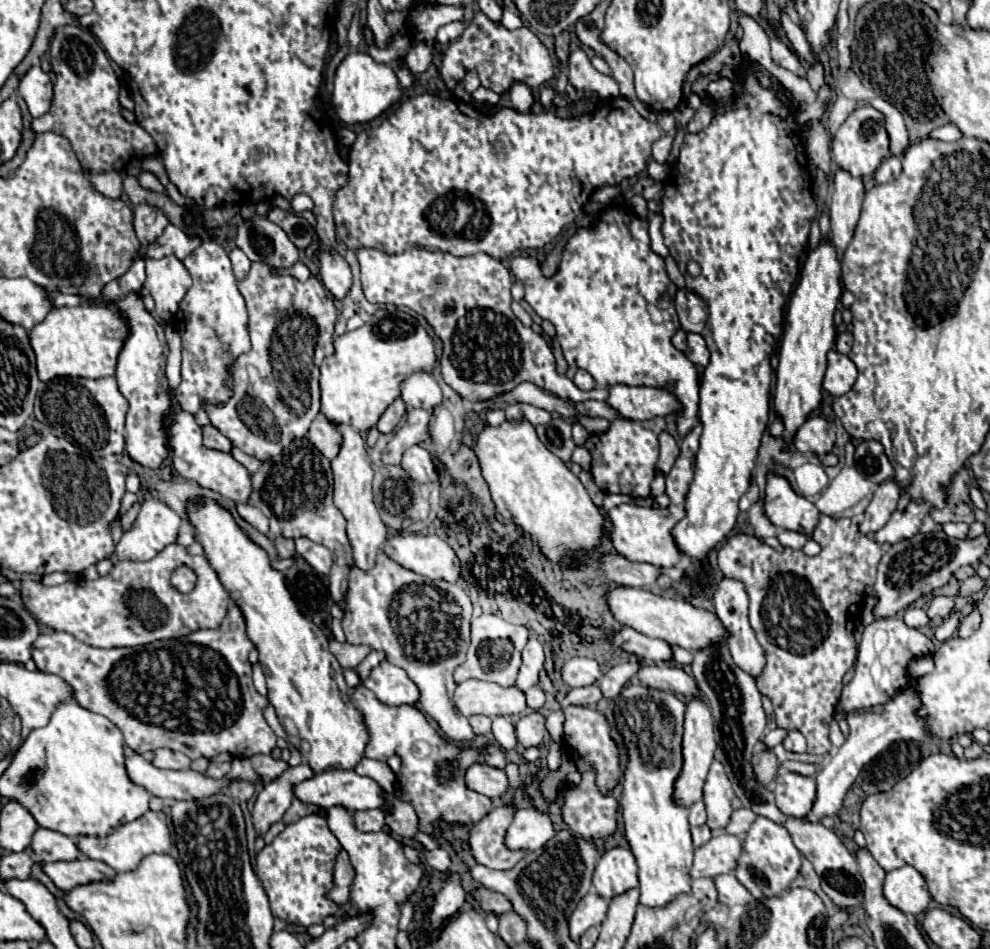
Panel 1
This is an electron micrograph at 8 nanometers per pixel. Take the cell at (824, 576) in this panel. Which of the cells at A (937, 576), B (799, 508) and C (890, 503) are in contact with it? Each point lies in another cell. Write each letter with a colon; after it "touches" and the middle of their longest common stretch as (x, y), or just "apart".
A: touches (877, 567)
B: touches (815, 527)
C: touches (862, 533)

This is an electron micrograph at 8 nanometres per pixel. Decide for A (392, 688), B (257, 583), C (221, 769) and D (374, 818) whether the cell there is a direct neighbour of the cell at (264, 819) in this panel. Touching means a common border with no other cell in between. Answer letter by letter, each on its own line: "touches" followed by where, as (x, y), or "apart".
A: apart
B: touches (309, 765)
C: apart
D: apart

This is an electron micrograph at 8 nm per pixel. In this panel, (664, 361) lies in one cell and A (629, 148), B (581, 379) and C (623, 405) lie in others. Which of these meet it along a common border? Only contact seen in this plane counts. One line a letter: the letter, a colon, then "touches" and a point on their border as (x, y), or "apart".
A: touches (519, 253)
B: touches (590, 375)
C: touches (653, 387)

